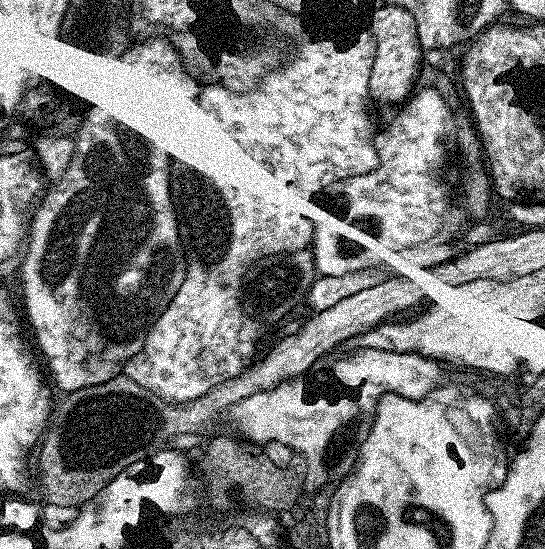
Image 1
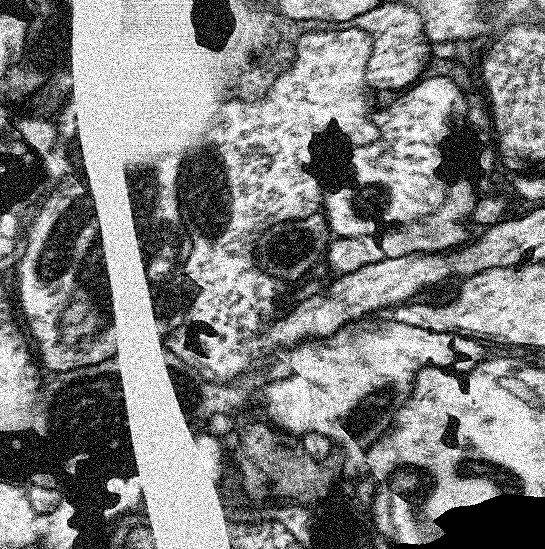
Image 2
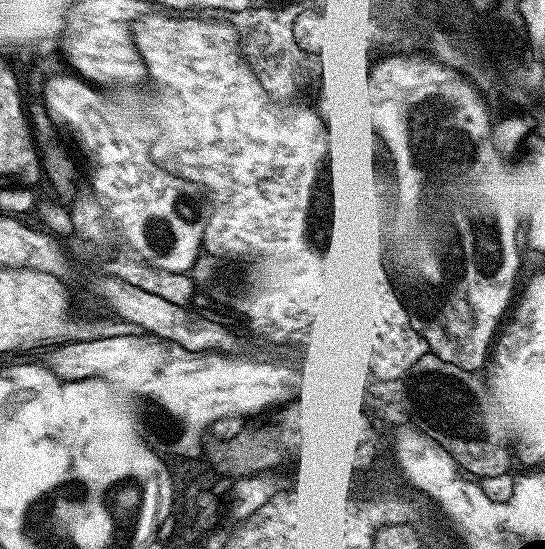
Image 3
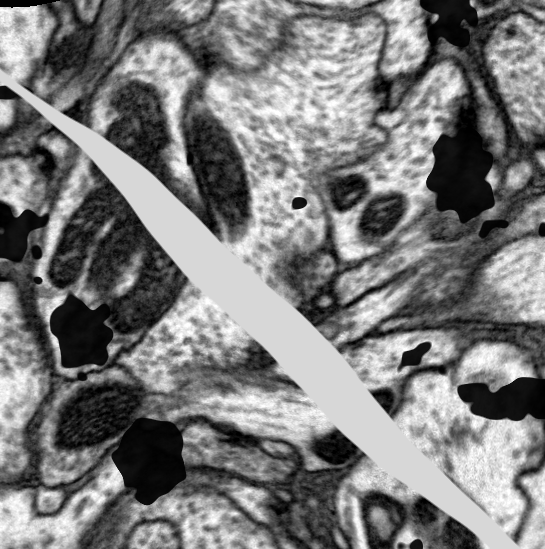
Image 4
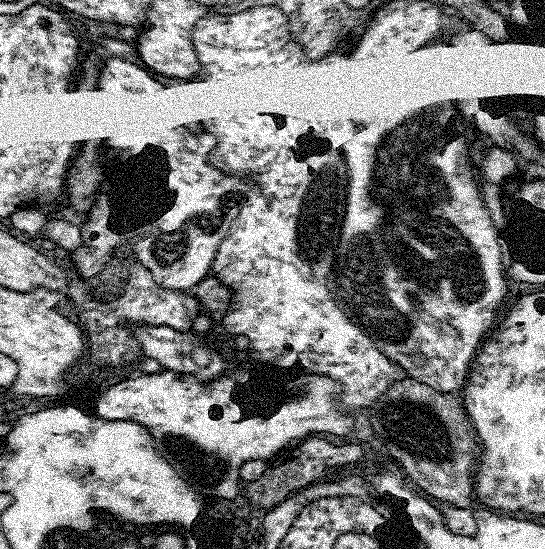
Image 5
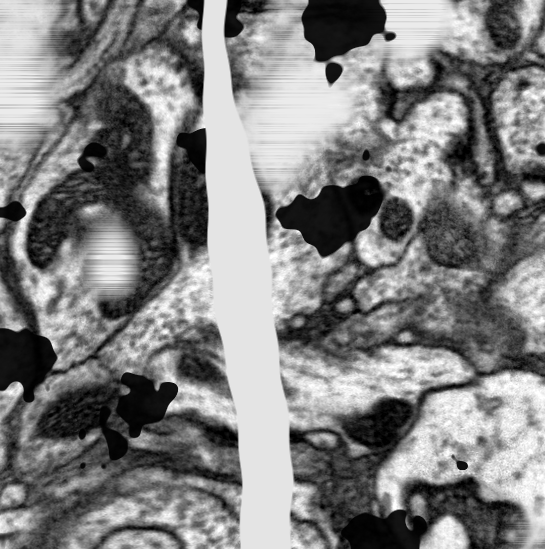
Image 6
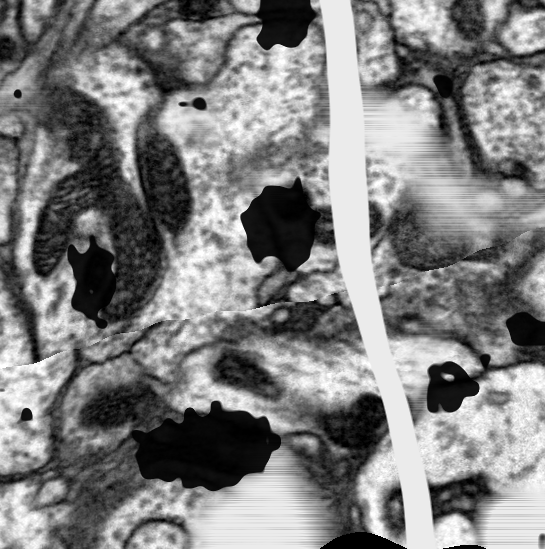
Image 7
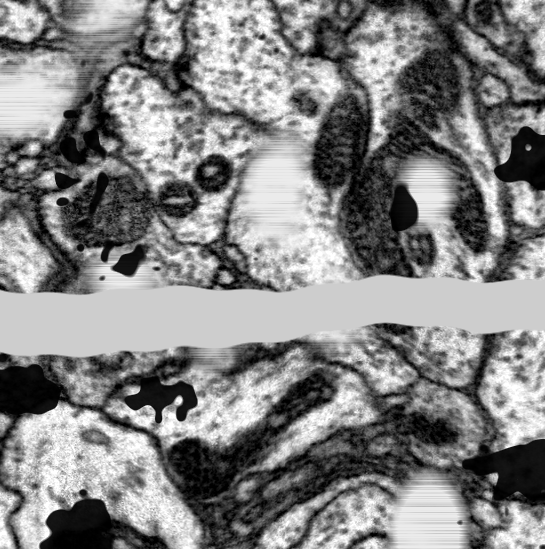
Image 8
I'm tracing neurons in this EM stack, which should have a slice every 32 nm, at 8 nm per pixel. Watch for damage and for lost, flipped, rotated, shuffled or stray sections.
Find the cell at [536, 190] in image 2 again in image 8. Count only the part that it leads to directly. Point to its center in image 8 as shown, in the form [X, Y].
[24, 166]

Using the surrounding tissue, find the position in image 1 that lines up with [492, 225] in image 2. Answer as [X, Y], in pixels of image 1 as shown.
[486, 244]

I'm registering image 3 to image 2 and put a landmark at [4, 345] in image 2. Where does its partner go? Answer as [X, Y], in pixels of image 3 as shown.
[520, 346]

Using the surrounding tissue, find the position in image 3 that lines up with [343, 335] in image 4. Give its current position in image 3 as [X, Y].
[180, 331]

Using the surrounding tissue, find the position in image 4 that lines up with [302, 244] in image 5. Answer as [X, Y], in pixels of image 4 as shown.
[239, 201]

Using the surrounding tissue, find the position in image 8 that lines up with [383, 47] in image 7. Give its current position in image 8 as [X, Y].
[155, 27]

